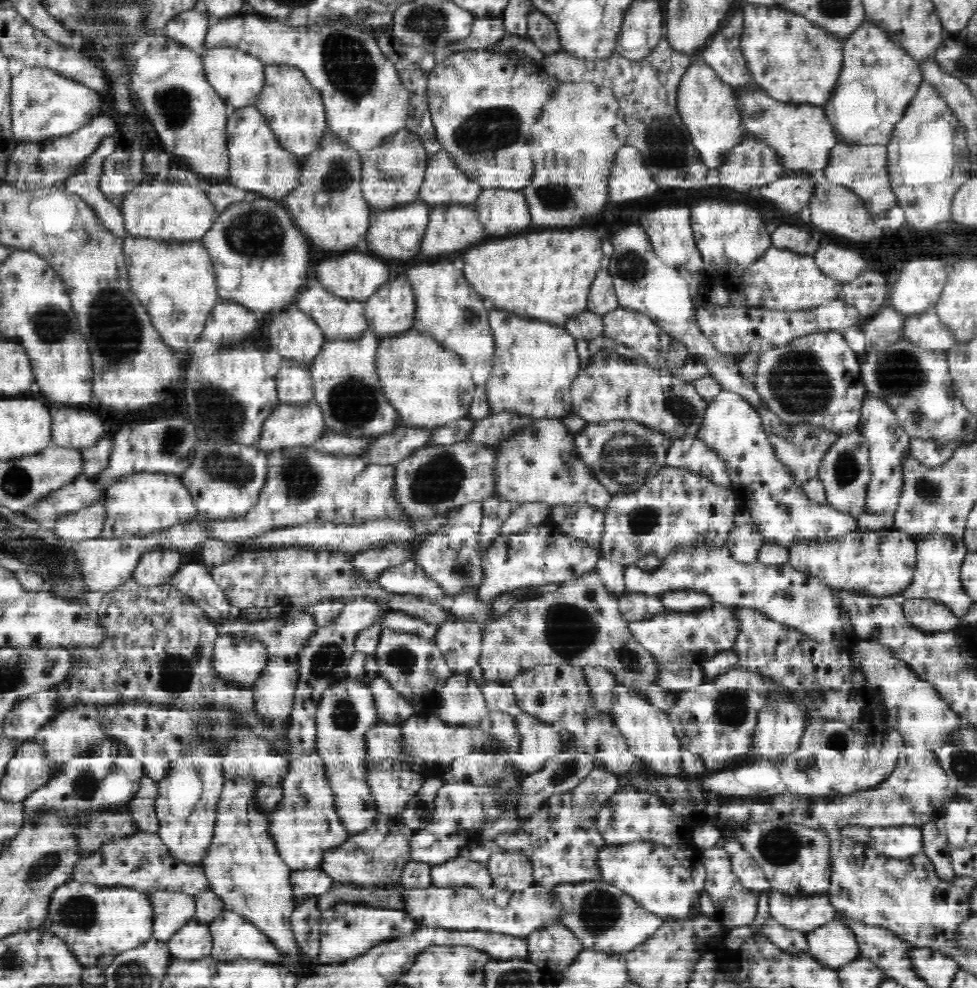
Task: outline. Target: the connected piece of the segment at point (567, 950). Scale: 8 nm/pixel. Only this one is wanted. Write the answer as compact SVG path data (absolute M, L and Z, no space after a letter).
M561 922L554 926L544 926L525 939L528 945L526 959L540 970L567 967L585 949L578 937Z

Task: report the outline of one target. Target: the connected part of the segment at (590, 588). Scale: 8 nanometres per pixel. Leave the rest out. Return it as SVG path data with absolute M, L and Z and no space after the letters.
M597 571L586 572L583 576L559 583L556 592L540 594L531 599L524 599L512 604L509 611L496 616L482 630L482 650L479 658L480 674L486 682L504 682L512 684L514 676L522 670L532 668L536 664L600 666L608 669L619 684L629 688L645 689L655 686L659 680L659 664L633 636L629 623L619 613L618 597L604 586L604 581Z

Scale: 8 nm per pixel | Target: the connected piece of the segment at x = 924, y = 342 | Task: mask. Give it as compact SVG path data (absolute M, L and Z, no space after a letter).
M935 307L918 315L908 315L905 319L902 339L910 340L928 351L947 352L956 346L956 334L940 321Z

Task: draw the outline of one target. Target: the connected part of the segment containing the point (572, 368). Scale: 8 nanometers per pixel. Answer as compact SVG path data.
M492 310L490 327L496 340L494 364L485 382L491 414L515 412L536 419L564 419L571 410L571 384L581 370L575 337L547 321L524 320L506 310Z

